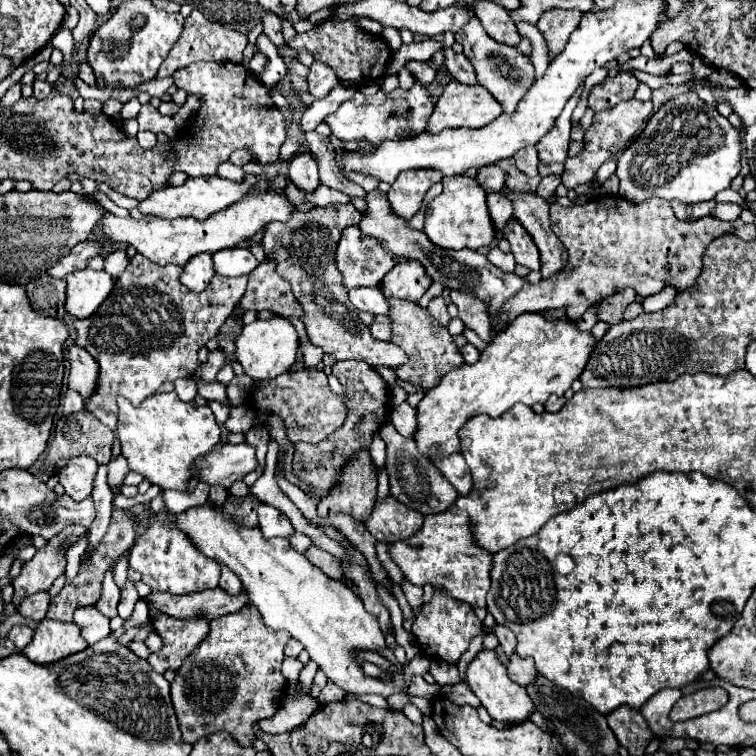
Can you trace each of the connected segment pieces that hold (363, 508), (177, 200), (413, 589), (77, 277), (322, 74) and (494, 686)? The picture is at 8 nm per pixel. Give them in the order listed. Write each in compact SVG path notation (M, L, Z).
M360 451L344 467L340 483L332 489L332 495L318 503L318 515L328 517L334 513L346 513L358 523L364 523L376 503L376 471L372 467L368 451Z
M246 173L240 183L232 183L230 179L220 177L188 177L188 181L180 187L166 187L162 191L152 191L140 205L140 213L144 215L156 215L162 219L178 219L178 217L194 217L194 219L208 219L212 213L226 209L228 205L240 201L252 187L258 185L258 177L252 173Z
M402 579L402 591L404 591L410 607L420 611L420 607L422 607L422 589L416 587L416 585L410 585L406 579Z
M90 267L74 271L66 281L66 311L78 319L92 315L114 287L114 279L106 271L94 271Z
M312 63L310 67L310 75L308 75L308 87L310 87L310 95L314 99L322 99L328 95L328 91L336 85L336 77L334 71L324 65L324 63Z
M482 649L476 659L470 663L468 673L466 673L466 683L470 685L470 689L474 691L474 695L480 699L480 703L486 707L486 711L490 713L490 717L494 721L504 721L510 725L518 725L522 721L526 721L530 717L530 713L534 713L534 703L528 697L526 689L520 687L518 683L514 683L508 673L504 663L500 663L496 651L486 651Z

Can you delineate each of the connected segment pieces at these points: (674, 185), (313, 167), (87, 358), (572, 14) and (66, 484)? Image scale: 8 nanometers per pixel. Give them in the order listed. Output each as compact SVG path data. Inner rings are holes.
M694 91L678 95L662 105L646 129L634 139L634 143L620 155L616 175L620 179L618 195L630 203L644 203L650 197L660 197L666 201L680 201L684 205L710 201L722 189L730 187L730 181L740 173L740 133L724 119L714 105L706 105Z
M310 151L294 155L292 161L290 161L290 173L288 173L288 177L292 179L292 183L298 189L302 189L302 191L314 191L320 185L316 155L312 155Z
M72 345L68 349L68 361L70 361L70 375L68 375L68 387L78 391L84 401L92 397L92 391L96 389L96 375L100 375L100 367L96 367L96 361L88 351L84 351L78 345Z
M568 9L544 11L544 15L540 15L536 25L546 37L546 43L550 47L550 57L558 55L564 49L564 43L568 41L570 33L578 27L580 17L582 17L580 11L568 11Z
M74 457L66 463L66 467L60 469L58 479L64 491L74 499L82 501L92 495L94 489L94 477L98 471L98 463L88 457Z

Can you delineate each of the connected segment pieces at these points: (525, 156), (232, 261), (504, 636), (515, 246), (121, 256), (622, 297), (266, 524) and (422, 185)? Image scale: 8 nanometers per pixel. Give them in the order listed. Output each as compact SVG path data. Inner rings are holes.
M535 146L525 147L514 154L514 160L518 169L528 177L534 177L538 172L538 152Z
M248 247L216 251L216 255L212 255L212 259L214 259L214 271L218 275L228 275L228 277L250 275L258 267L258 261L250 253Z
M496 623L492 627L492 633L498 637L498 641L500 641L500 645L502 645L502 649L504 649L506 655L512 655L516 651L516 637L514 637L514 633L508 627Z
M512 223L504 231L506 231L506 239L510 241L512 255L516 257L516 263L520 263L532 271L538 271L540 269L538 247L534 245L528 231L520 223Z
M122 249L122 251L118 251L118 253L110 253L110 255L106 257L106 265L104 265L104 269L106 269L112 277L118 277L118 275L128 267L128 263L130 263L130 259L128 259L126 251Z
M622 289L620 293L604 299L602 303L598 303L596 307L596 315L598 315L598 321L604 321L608 325L616 325L622 321L622 313L624 309L634 301L636 293L632 289Z
M260 501L258 505L258 521L258 527L266 539L276 537L276 535L288 539L294 533L290 519L282 511L278 511L276 507L270 507L264 501Z
M404 171L388 191L392 211L402 219L412 219L422 209L426 191L440 179L440 171Z

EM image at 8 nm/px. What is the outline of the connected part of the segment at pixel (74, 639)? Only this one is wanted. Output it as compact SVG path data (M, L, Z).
M44 619L36 627L34 639L24 649L24 655L32 659L32 663L48 665L68 655L74 655L84 647L88 647L88 643L84 643L84 639L80 637L80 629L76 627L76 623Z

